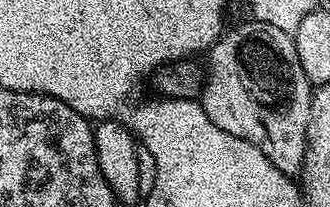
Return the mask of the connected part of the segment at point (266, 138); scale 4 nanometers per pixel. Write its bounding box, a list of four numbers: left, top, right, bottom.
[201,21,313,176]

